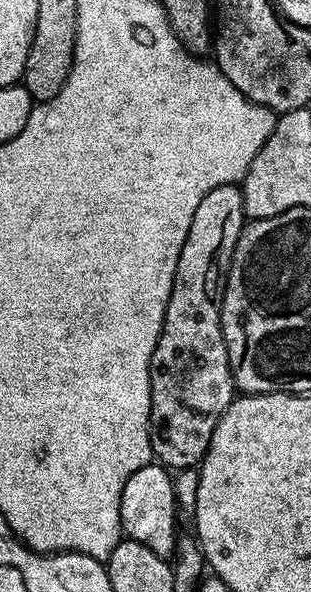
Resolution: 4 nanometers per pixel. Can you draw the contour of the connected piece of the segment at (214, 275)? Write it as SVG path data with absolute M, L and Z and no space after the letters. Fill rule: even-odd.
M238 185L213 188L193 212L193 224L177 260L163 331L151 357L151 454L172 472L198 467L213 428L237 397L221 328L221 304L225 276L231 271L231 257L246 218Z

